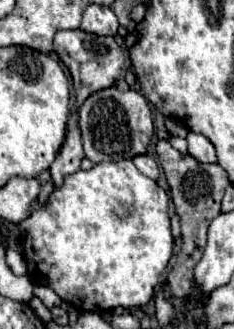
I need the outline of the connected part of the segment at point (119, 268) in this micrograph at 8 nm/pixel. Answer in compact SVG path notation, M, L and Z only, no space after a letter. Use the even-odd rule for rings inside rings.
M115 161L115 163L97 163L93 169L89 171L77 171L71 177L67 177L67 181L53 191L47 207L39 207L37 203L31 209L31 215L19 223L21 227L21 235L19 241L23 245L23 257L27 261L29 267L29 279L35 285L49 285L65 303L73 305L79 311L109 311L115 307L143 307L151 297L153 297L153 289L159 281L161 271L167 267L167 261L171 257L173 251L173 233L171 233L171 221L169 221L169 197L165 193L165 189L161 189L153 179L145 177L139 173L139 169L133 165L133 161Z

